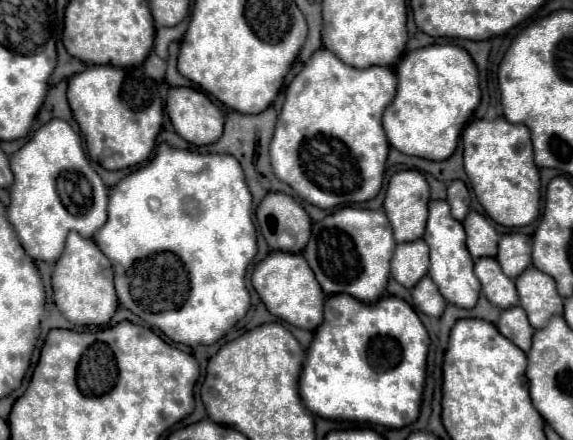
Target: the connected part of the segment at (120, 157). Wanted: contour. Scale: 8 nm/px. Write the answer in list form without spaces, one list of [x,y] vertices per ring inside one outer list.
[[[93,65],[73,75],[67,89],[67,99],[85,135],[89,157],[109,171],[133,167],[149,159],[163,125],[163,101],[159,97],[157,83],[141,67],[125,71],[111,65]]]

